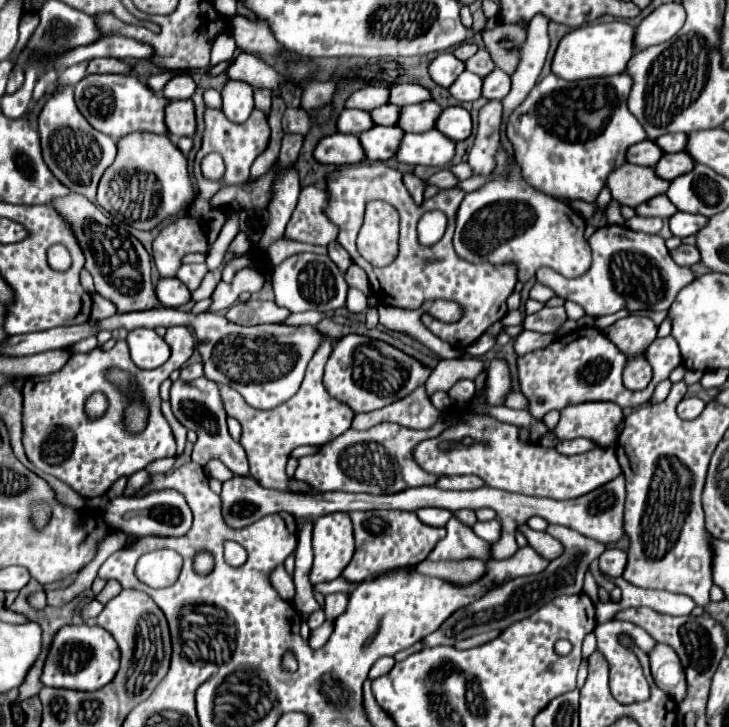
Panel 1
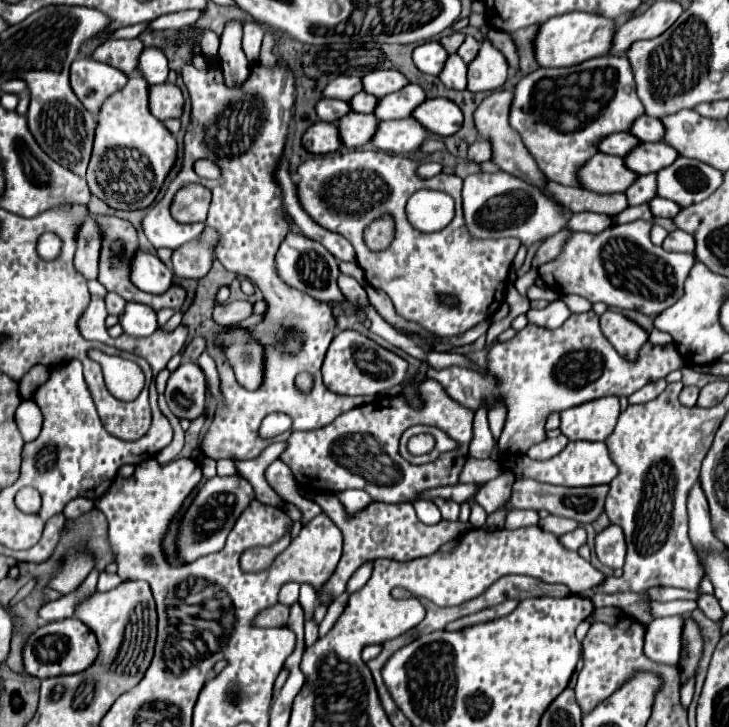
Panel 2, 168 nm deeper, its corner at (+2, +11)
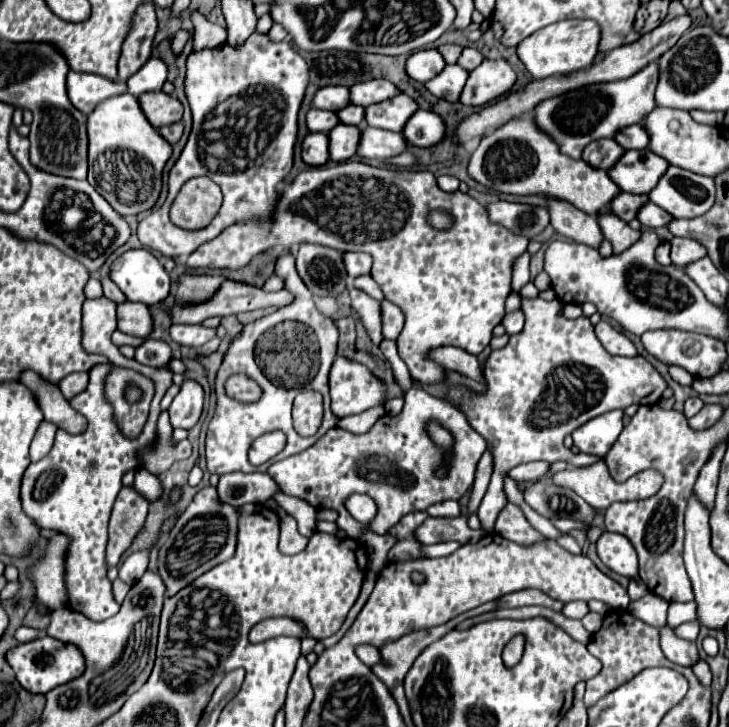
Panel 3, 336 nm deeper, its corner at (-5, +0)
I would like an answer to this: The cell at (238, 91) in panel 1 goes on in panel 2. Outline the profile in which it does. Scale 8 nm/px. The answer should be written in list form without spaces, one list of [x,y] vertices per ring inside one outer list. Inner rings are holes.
[[[229,20],[223,28],[219,46],[219,60],[227,84],[241,84],[249,76],[249,60],[241,48],[241,38],[243,38],[243,22]]]

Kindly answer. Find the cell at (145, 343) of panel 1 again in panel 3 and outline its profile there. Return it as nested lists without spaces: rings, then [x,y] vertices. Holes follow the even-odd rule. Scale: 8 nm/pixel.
[[[126,301],[124,305],[118,307],[118,329],[132,337],[148,339],[154,331],[150,309],[144,303]]]

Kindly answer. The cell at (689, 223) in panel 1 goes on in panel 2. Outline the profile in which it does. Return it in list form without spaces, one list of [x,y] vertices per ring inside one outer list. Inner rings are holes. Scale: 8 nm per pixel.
[[[653,198],[649,202],[649,208],[651,208],[653,216],[663,216],[663,218],[675,218],[677,212],[681,210],[681,206],[673,204],[671,200],[665,200],[665,198]]]

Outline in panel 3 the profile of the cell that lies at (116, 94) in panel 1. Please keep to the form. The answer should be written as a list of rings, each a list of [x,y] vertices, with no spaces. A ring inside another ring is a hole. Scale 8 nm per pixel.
[[[68,73],[68,97],[76,109],[90,115],[98,103],[102,103],[108,97],[124,93],[128,87],[122,81],[104,79],[102,75],[94,73]]]

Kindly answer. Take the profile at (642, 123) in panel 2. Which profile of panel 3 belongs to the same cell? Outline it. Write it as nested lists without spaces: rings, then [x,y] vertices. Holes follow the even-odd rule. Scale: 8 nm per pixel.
[[[632,125],[620,131],[620,135],[616,135],[616,141],[620,141],[624,149],[648,149],[650,135],[644,125]]]

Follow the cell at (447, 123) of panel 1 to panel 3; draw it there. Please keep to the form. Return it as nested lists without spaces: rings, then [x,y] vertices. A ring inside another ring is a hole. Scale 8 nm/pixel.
[[[418,109],[404,127],[404,137],[416,147],[432,147],[446,137],[446,123],[438,113]]]

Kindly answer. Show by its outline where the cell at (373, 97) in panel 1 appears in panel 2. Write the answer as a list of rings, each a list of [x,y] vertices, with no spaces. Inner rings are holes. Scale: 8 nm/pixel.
[[[339,76],[339,78],[331,80],[331,82],[325,86],[323,96],[325,96],[325,98],[337,98],[337,100],[349,102],[357,92],[361,92],[361,80],[359,80],[359,78]]]

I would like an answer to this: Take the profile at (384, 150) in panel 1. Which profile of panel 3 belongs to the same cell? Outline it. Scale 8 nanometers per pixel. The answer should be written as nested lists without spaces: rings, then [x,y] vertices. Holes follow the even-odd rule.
[[[344,123],[336,125],[334,131],[328,135],[330,137],[330,159],[336,163],[342,163],[354,157],[360,145],[360,135],[362,135],[362,129],[356,125],[344,125]]]

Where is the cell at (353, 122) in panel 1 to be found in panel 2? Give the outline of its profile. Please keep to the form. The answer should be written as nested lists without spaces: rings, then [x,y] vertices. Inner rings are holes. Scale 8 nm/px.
[[[321,98],[315,106],[315,112],[319,116],[319,120],[323,122],[331,122],[331,124],[337,124],[337,120],[341,116],[345,116],[347,112],[351,112],[351,106],[347,102],[341,102],[341,100],[331,100],[331,98]]]

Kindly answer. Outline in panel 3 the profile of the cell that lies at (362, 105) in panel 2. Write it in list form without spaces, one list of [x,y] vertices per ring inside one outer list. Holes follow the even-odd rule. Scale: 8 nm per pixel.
[[[348,105],[344,111],[338,111],[338,117],[346,125],[362,125],[364,123],[364,107]]]

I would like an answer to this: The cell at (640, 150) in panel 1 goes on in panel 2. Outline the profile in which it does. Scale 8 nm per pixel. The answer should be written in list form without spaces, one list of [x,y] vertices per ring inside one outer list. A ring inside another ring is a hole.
[[[617,132],[613,136],[605,136],[605,140],[601,140],[599,144],[599,152],[603,154],[613,154],[613,156],[625,156],[631,152],[631,148],[635,148],[639,144],[639,140],[629,134],[629,132]]]

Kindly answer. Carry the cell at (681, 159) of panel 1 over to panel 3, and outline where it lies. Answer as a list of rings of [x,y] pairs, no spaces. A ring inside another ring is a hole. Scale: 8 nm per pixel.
[[[650,149],[626,151],[624,159],[620,159],[620,163],[616,163],[616,167],[608,171],[608,175],[612,181],[620,185],[622,191],[640,195],[640,193],[650,193],[668,167],[670,163],[660,155],[652,153]]]

